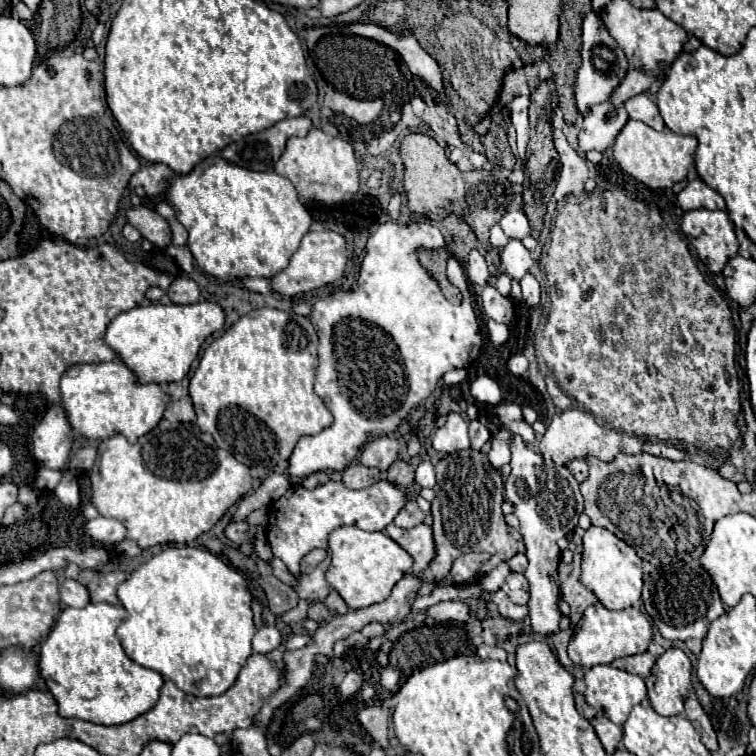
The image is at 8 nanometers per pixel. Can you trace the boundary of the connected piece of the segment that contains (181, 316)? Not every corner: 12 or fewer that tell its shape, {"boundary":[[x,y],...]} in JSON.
{"boundary":[[213,301],[147,303],[103,341],[137,383],[189,373],[225,313]]}

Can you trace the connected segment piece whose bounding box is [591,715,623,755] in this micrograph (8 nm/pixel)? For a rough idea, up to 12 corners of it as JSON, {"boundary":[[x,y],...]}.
{"boundary":[[603,715],[591,721],[605,751],[613,755],[623,729]]}

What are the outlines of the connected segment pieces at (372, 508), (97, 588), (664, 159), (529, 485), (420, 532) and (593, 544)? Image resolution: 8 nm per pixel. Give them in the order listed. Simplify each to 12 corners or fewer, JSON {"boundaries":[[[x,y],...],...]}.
{"boundaries":[[[377,481],[293,485],[269,507],[267,541],[301,599],[325,601],[329,557],[301,559],[331,531],[383,531],[407,503]],[[83,569],[77,581],[91,601],[119,603],[117,573]],[[629,119],[615,137],[619,167],[651,189],[673,187],[697,139]],[[519,435],[505,497],[529,559],[535,633],[559,631],[557,539],[583,513],[579,483]],[[431,527],[401,529],[385,533],[413,557],[413,575],[433,561]],[[605,527],[583,535],[581,583],[611,611],[641,599],[637,553]]]}

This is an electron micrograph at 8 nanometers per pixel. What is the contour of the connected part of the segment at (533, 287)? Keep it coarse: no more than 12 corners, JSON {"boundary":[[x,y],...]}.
{"boundary":[[531,273],[521,279],[523,303],[539,305],[539,283]]}

